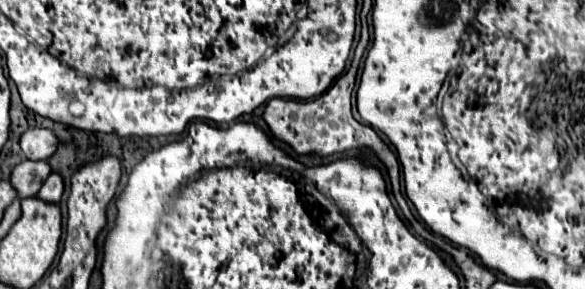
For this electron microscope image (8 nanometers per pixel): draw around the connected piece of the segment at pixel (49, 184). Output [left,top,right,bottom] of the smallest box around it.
[35,173,63,203]

